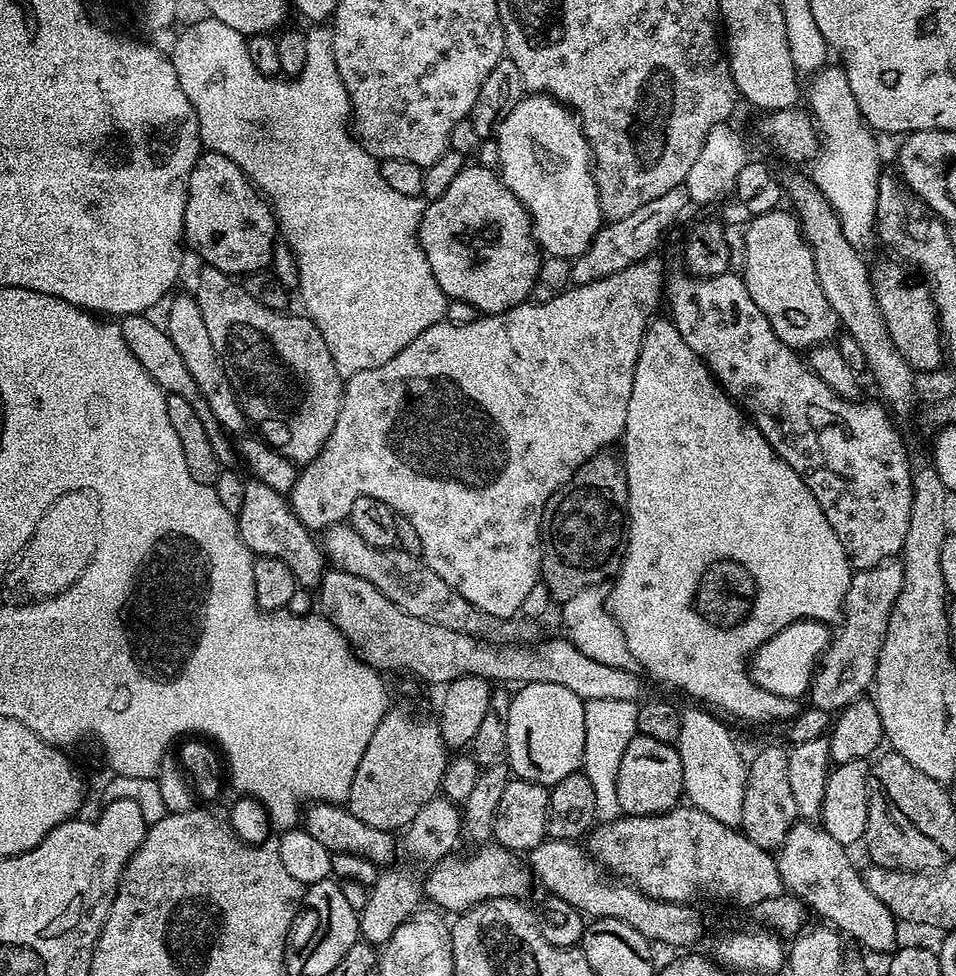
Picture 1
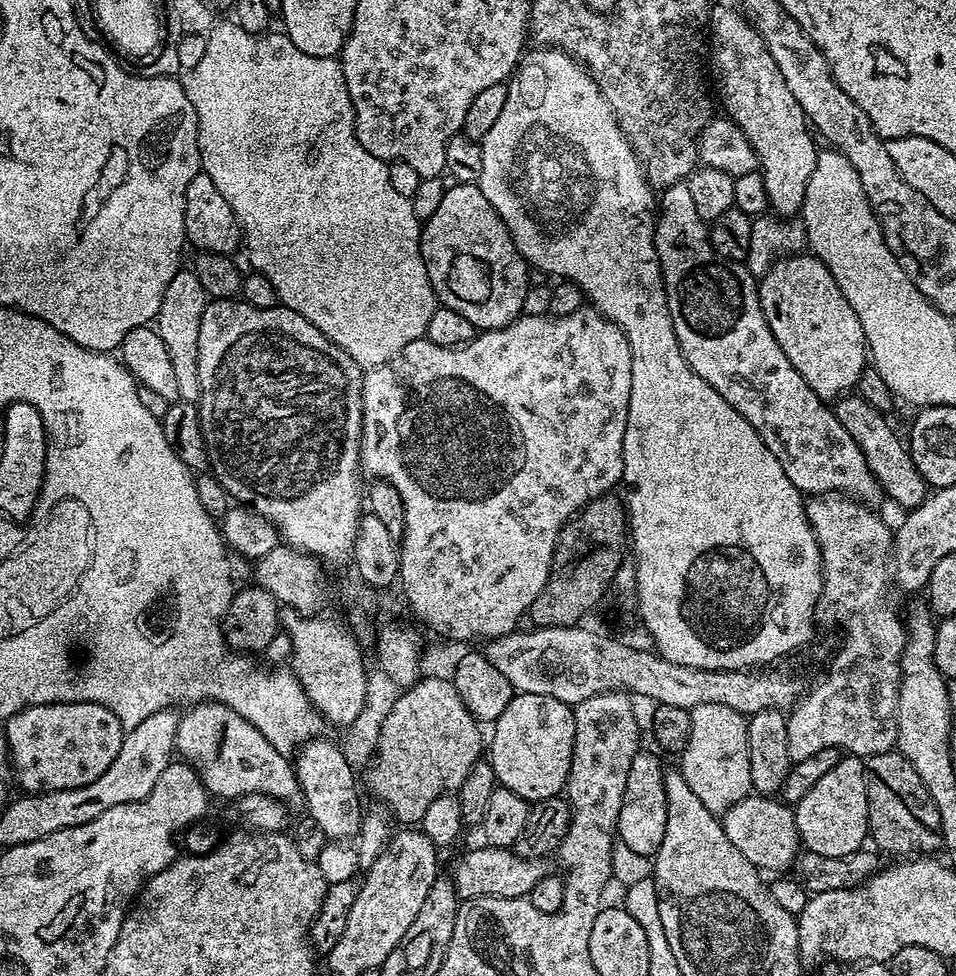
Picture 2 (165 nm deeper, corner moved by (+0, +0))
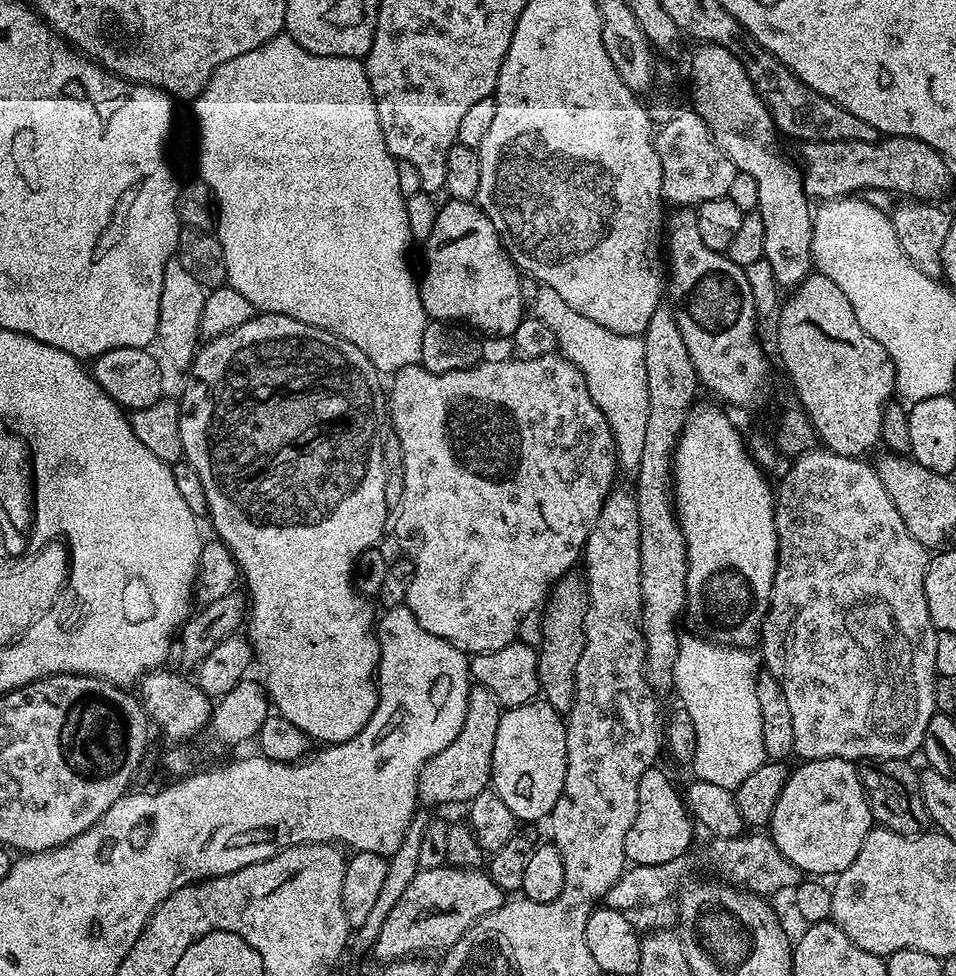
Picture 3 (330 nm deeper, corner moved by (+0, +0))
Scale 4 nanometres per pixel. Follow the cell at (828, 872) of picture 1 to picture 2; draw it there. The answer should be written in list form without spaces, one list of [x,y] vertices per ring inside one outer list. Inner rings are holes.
[[[750,794],[740,802],[734,802],[732,808],[725,810],[722,823],[726,830],[726,838],[730,838],[735,848],[756,868],[765,873],[784,874],[787,873],[784,872],[787,868],[789,871],[795,865],[800,844],[796,814],[789,805],[779,799]]]

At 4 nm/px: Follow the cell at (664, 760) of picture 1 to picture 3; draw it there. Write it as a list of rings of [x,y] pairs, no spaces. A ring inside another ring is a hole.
[[[660,766],[650,767],[638,782],[638,814],[634,814],[630,830],[626,830],[625,857],[632,864],[674,862],[689,851],[688,847],[692,844],[692,824],[694,828],[694,820],[681,789],[679,792],[672,785],[671,778]]]

